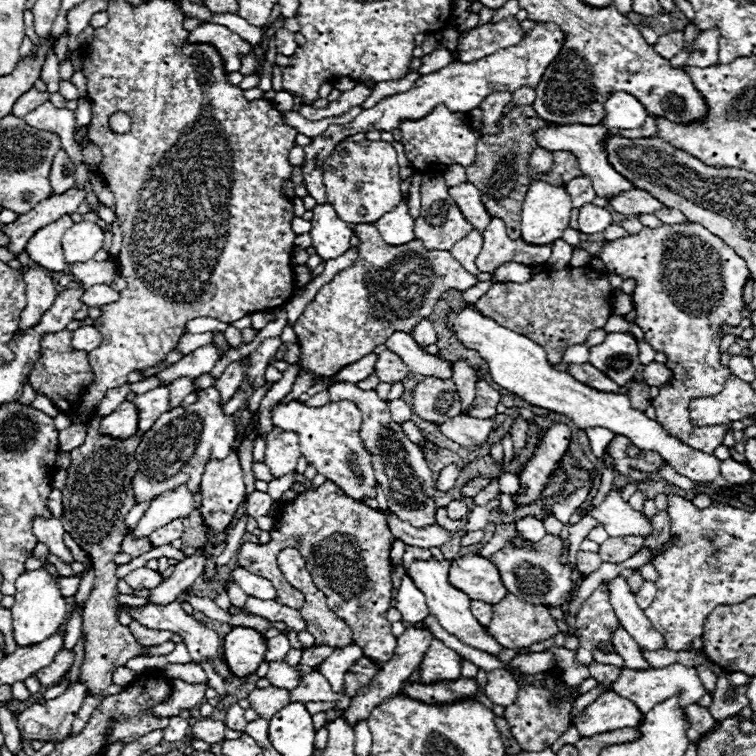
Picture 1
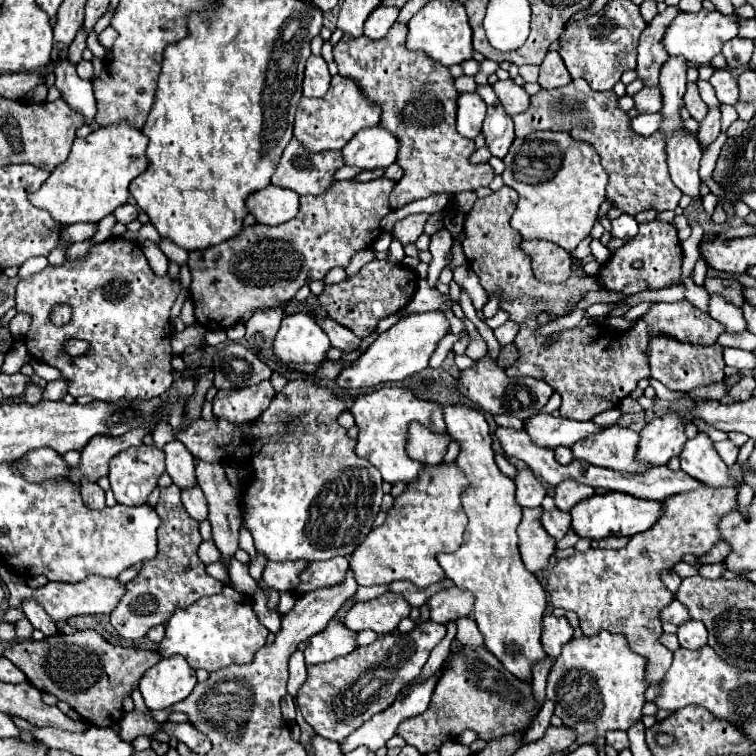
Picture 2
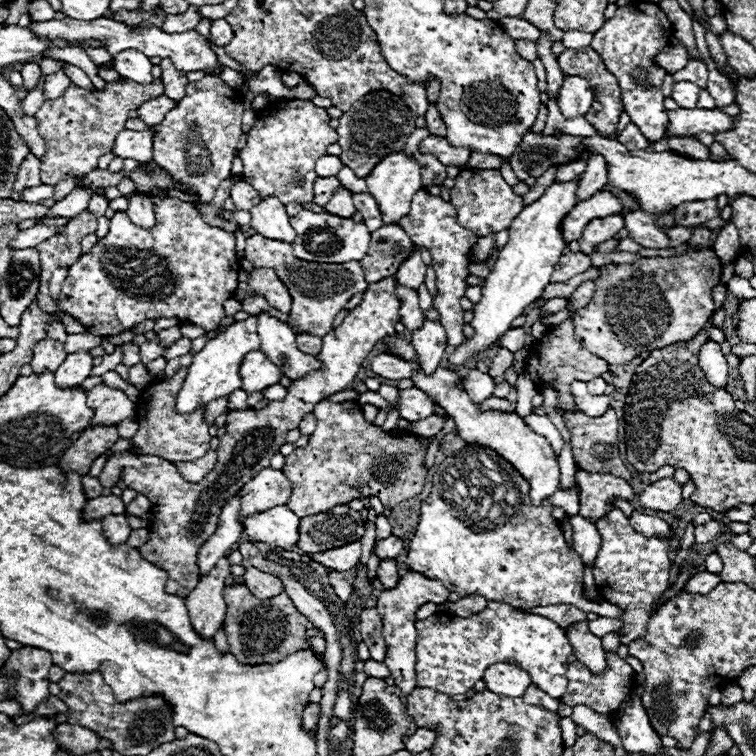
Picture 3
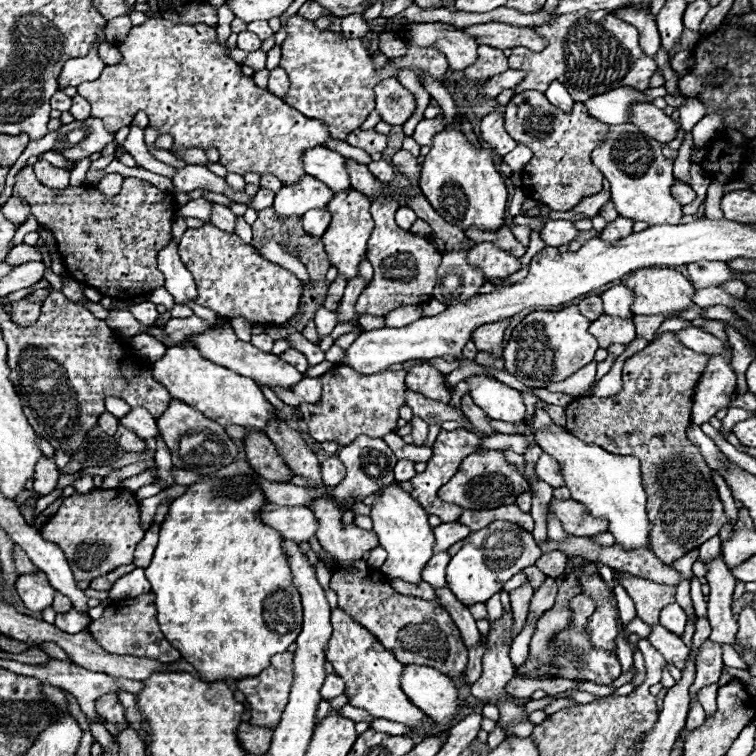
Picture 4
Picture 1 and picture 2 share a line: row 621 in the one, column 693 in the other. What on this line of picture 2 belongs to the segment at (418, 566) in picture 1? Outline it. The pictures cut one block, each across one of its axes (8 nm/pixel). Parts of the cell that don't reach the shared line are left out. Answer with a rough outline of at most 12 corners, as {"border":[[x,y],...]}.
{"border":[[704,432],[684,444],[680,466],[712,488],[734,486]]}

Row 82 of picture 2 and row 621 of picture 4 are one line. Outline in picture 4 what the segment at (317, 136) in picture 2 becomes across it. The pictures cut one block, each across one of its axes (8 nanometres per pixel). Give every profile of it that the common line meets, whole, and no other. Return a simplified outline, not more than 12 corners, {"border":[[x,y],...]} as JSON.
{"border":[[332,610],[326,658],[356,708],[418,726],[400,664],[372,632]]}

